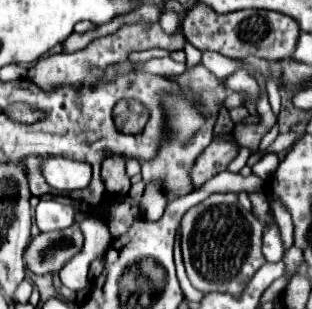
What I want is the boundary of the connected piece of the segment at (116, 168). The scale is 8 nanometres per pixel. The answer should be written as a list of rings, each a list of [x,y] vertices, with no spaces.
[[[108,157],[102,163],[102,181],[110,195],[124,197],[130,191],[130,179],[124,173],[124,159],[120,157]]]

